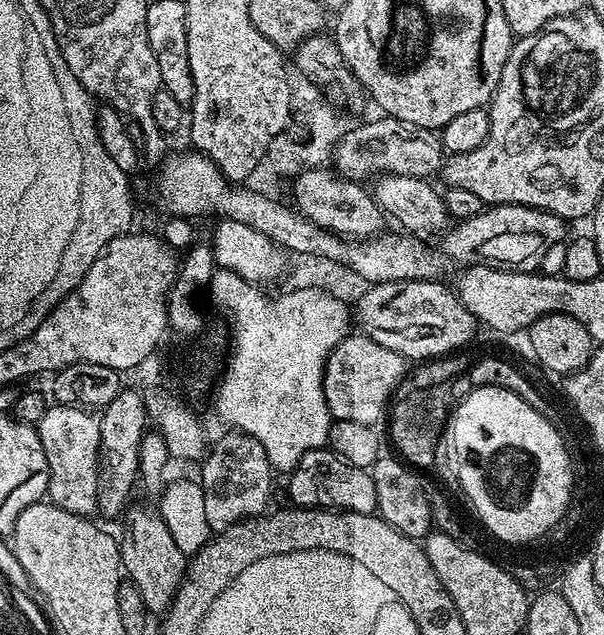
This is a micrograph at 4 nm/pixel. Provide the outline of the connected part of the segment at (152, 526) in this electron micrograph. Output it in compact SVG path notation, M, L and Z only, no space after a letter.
M138 510L129 515L130 523L126 526L126 539L120 542L122 569L125 577L140 588L144 604L151 615L165 615L166 609L174 602L178 589L182 587L188 565L187 555L176 546L161 515L150 510Z

